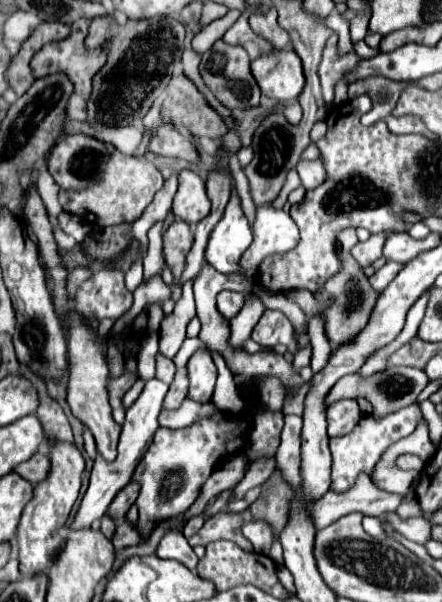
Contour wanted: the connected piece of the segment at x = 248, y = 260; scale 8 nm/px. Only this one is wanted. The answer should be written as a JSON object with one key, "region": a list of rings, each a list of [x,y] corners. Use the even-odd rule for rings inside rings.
{"region":[[[271,205],[259,207],[253,225],[253,243],[240,259],[241,268],[257,269],[267,255],[293,249],[297,245],[297,231],[291,215],[283,209],[273,209]]]}

